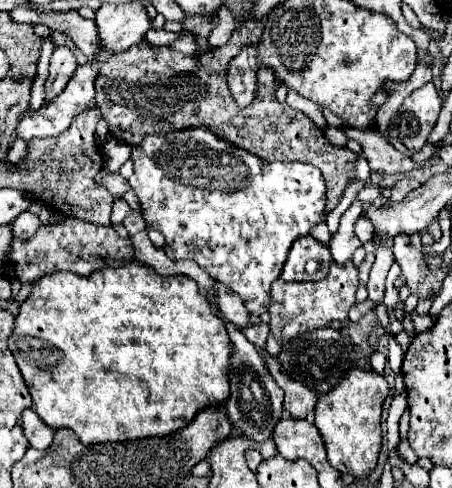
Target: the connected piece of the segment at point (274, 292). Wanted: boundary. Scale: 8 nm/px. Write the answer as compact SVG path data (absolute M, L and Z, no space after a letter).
M353 262L349 264L331 264L329 274L323 280L317 282L283 282L277 280L271 288L269 296L269 338L267 338L267 350L275 356L281 352L285 340L293 340L293 336L313 332L317 328L331 326L333 320L347 320L349 308L355 304L355 290L359 286L359 274Z

